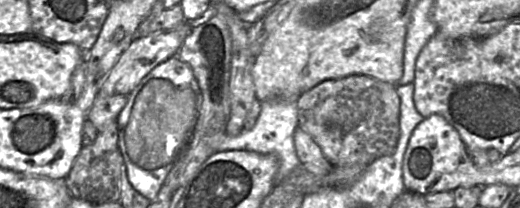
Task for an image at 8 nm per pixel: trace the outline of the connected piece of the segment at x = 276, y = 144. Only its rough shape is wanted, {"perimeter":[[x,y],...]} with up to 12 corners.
{"perimeter":[[296,99],[262,102],[255,126],[225,135],[217,152],[274,154],[275,185],[301,165]]}

